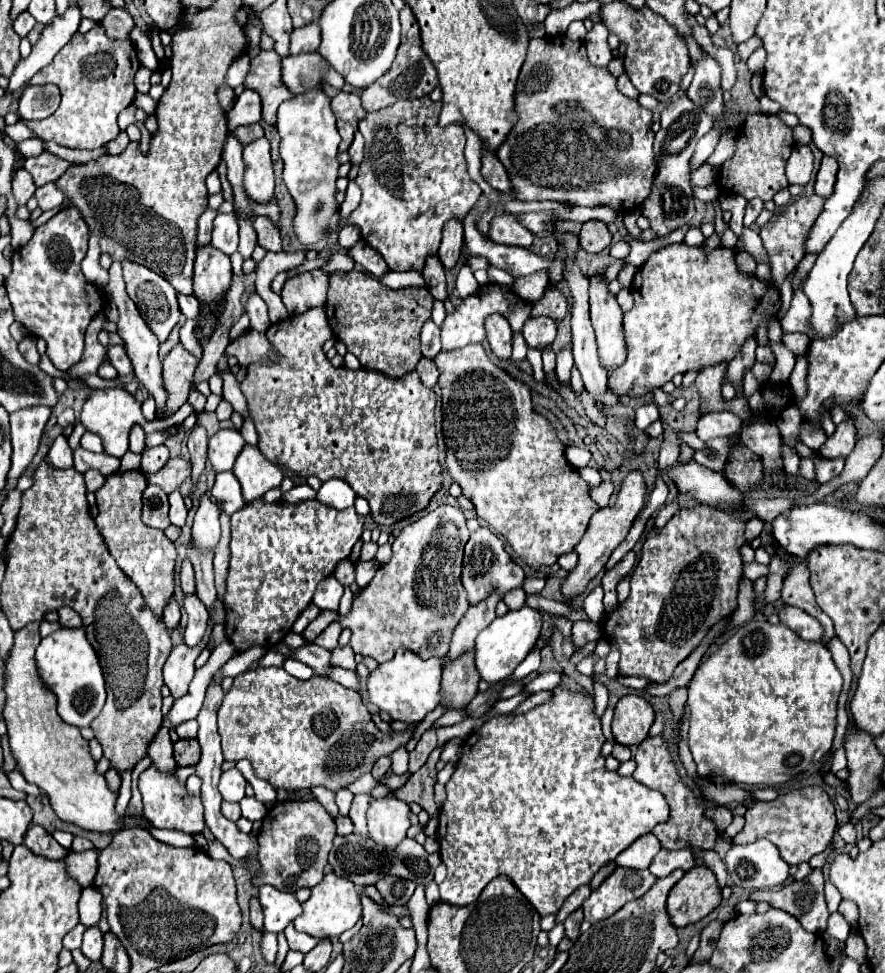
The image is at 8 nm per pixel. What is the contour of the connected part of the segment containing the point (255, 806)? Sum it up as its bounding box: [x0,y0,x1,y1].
[239,796,267,822]

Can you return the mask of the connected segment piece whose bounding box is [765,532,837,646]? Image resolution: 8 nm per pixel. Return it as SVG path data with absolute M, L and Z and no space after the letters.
M765 532L771 538L771 554L777 556L785 566L787 566L787 576L783 580L783 602L797 606L801 610L805 610L807 614L811 614L813 618L817 618L823 626L825 632L825 640L821 640L825 646L837 636L833 622L829 620L829 616L825 616L825 612L821 612L821 608L817 608L815 602L815 594L809 586L809 570L805 562L799 562L797 556L789 556L783 548L777 548L777 542L773 540L771 532Z

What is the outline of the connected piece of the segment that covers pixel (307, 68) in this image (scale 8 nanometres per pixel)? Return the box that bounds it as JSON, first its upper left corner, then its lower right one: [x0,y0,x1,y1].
[281,52,345,94]

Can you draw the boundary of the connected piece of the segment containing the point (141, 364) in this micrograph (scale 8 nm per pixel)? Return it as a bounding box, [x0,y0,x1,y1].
[105,262,165,408]

